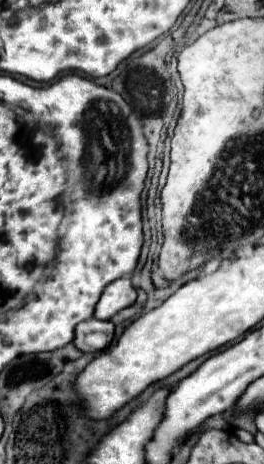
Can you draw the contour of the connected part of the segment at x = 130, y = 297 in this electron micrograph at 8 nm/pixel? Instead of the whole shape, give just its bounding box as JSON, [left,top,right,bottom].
[95,277,137,319]

